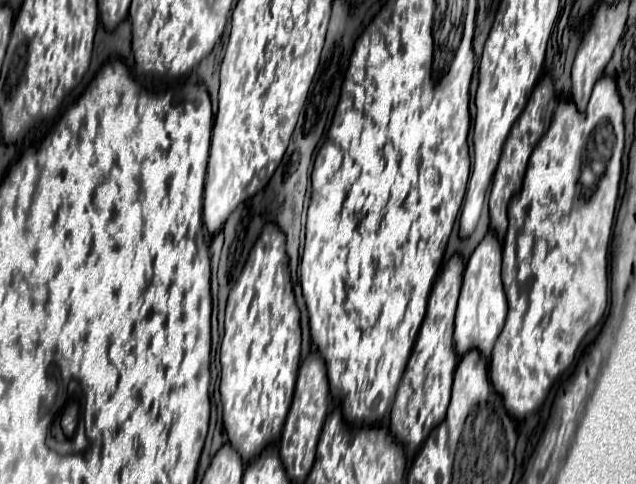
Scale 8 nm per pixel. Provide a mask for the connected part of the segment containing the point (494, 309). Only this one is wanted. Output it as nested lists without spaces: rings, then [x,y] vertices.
[[[489,231],[471,253],[465,269],[465,279],[463,279],[463,287],[457,303],[457,313],[455,313],[453,339],[455,339],[457,353],[463,355],[469,349],[477,349],[481,351],[481,355],[489,359],[495,339],[503,329],[505,315],[507,315],[507,299],[501,283],[501,243],[495,237],[495,233]]]

